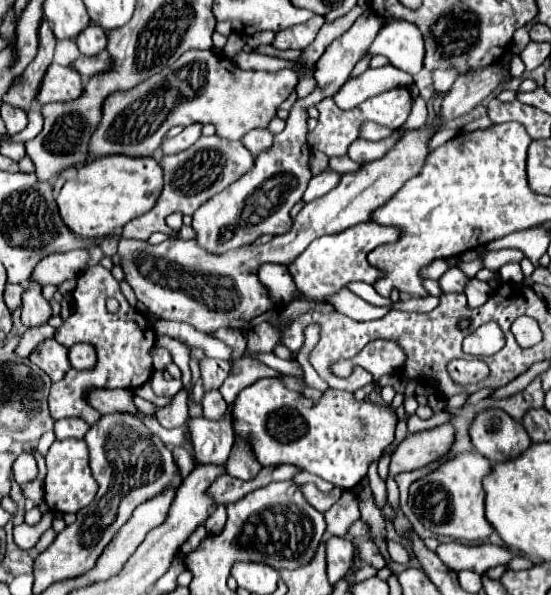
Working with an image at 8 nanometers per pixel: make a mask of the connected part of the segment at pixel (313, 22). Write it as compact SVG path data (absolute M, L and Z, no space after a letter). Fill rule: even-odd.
M312 16L308 22L298 24L294 28L286 28L276 34L272 46L278 50L288 50L288 48L306 48L314 42L316 34L320 32L324 24L324 16Z

